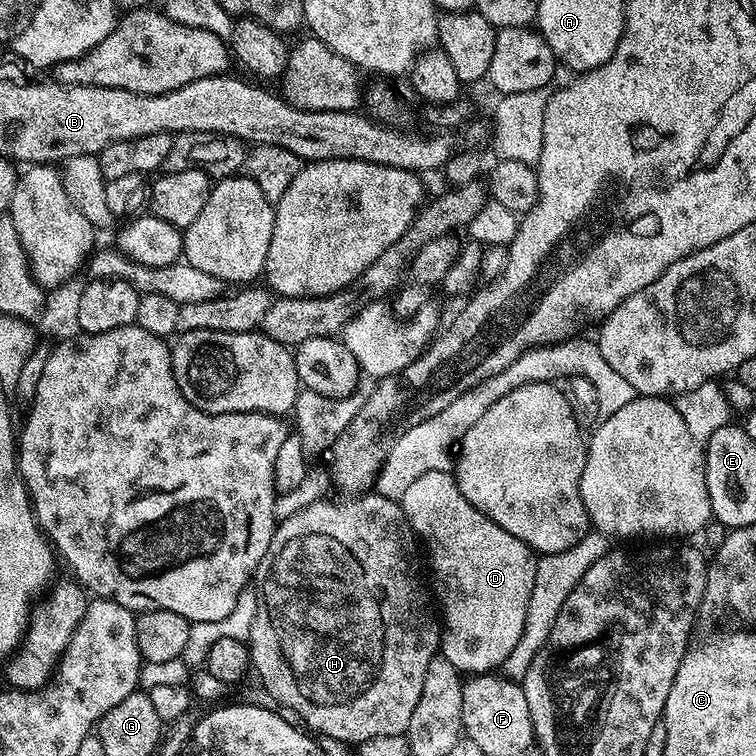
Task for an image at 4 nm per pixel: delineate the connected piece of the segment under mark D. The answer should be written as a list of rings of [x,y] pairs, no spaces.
[[[430,470],[430,474],[422,474],[418,478],[414,478],[414,482],[410,482],[410,486],[406,486],[406,494],[400,497],[398,503],[401,510],[406,514],[412,531],[422,541],[423,547],[426,549],[427,559],[428,556],[432,559],[432,572],[436,575],[436,588],[434,584],[434,592],[439,599],[440,596],[444,599],[440,652],[462,674],[488,674],[493,670],[499,669],[503,665],[504,659],[514,650],[514,646],[518,646],[518,638],[522,638],[522,630],[526,626],[526,610],[530,606],[530,594],[534,590],[537,557],[532,549],[525,546],[518,538],[514,538],[514,534],[506,534],[506,530],[502,530],[502,526],[498,526],[490,518],[486,518],[486,514],[479,512],[469,502],[456,484],[456,477],[451,471],[439,472],[438,470]]]

